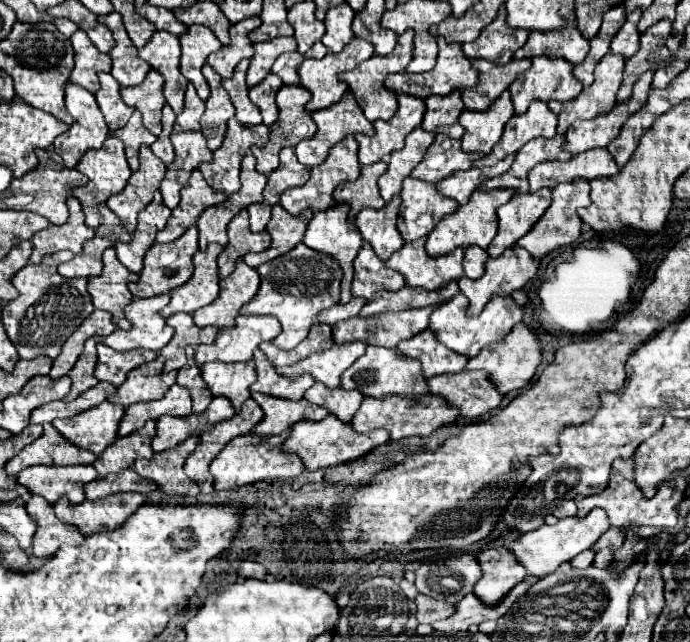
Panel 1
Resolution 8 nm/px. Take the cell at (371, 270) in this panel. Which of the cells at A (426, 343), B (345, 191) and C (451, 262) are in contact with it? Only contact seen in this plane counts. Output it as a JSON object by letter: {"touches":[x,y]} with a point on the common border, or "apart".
{"A":"apart","B":"apart","C":{"touches":[395,271]}}

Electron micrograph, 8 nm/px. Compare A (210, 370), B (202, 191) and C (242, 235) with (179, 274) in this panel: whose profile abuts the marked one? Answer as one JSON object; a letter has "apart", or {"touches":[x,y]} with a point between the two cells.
{"A":"apart","B":{"touches":[177,237]},"C":"apart"}

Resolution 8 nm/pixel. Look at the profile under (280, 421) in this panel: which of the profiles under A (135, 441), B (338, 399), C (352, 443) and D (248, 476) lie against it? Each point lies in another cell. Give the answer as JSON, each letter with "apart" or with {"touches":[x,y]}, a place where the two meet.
{"A":"apart","B":{"touches":[308,402]},"C":{"touches":[299,421]},"D":{"touches":[268,435]}}

